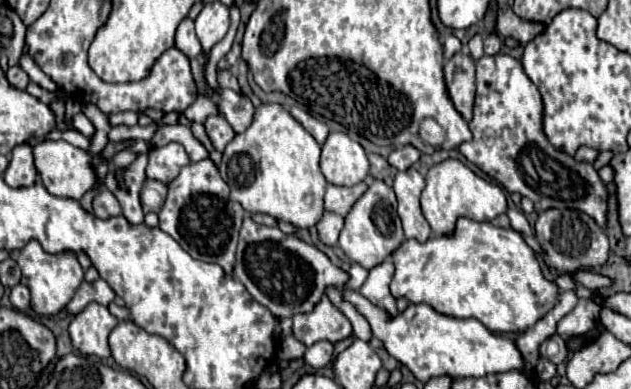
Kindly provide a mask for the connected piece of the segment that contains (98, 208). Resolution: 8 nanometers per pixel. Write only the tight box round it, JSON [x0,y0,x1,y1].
[92,189,122,219]

